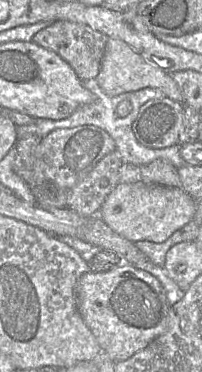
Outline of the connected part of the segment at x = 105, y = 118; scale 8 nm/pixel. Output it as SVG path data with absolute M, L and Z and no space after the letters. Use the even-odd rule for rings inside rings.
M95 79L84 81L84 86L95 95L95 100L87 105L78 108L69 117L61 120L50 120L43 118L36 118L31 124L24 126L17 126L17 140L26 135L37 135L42 139L46 137L50 132L59 128L74 128L83 125L93 125L105 130L115 141L116 152L121 158L122 163L130 163L134 165L149 164L157 159L163 159L160 155L162 153L170 152L170 149L154 149L148 148L140 144L132 131L132 125L136 120L140 108L148 101L161 99L166 97L165 93L158 88L143 88L134 92L127 92L118 96L108 96L99 87L98 82ZM123 101L129 101L131 103L131 111L125 117L119 117L117 114L117 108Z

